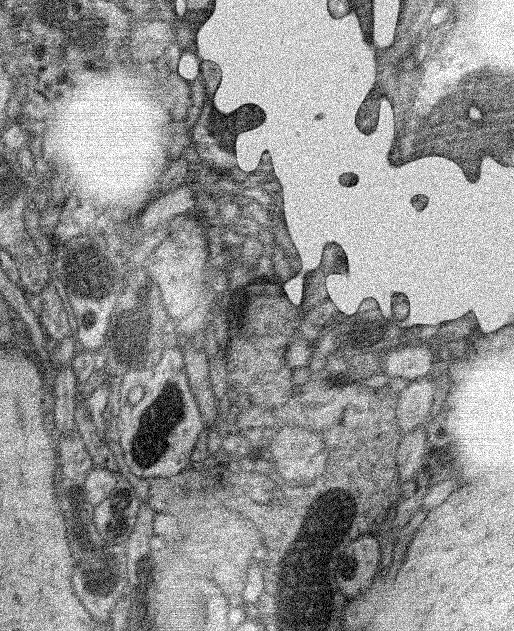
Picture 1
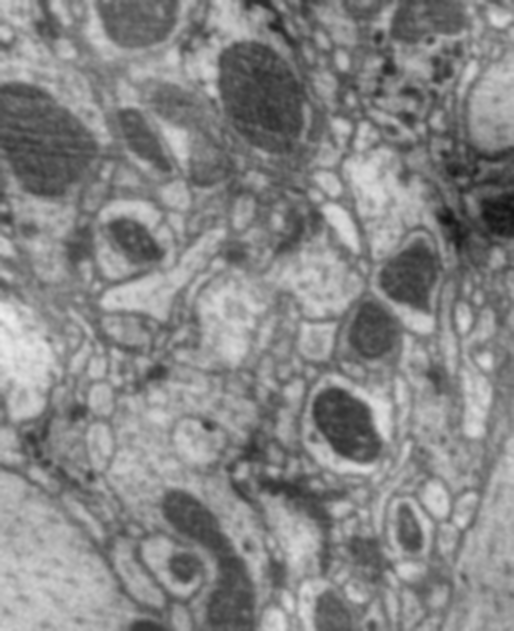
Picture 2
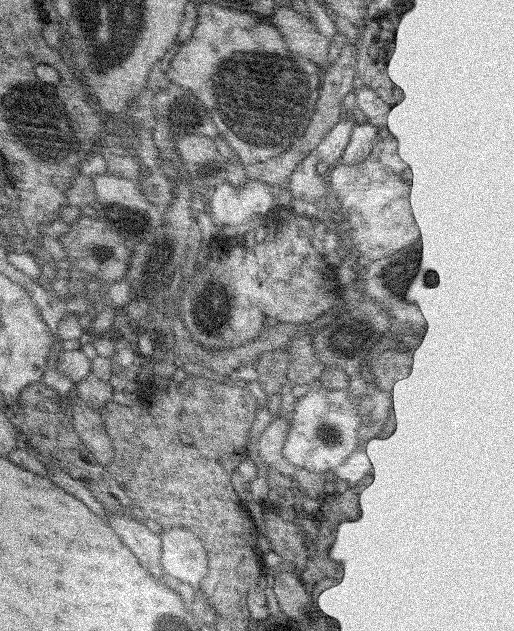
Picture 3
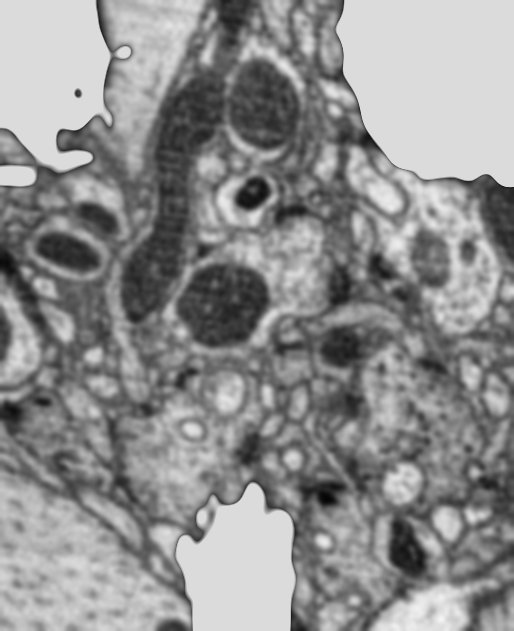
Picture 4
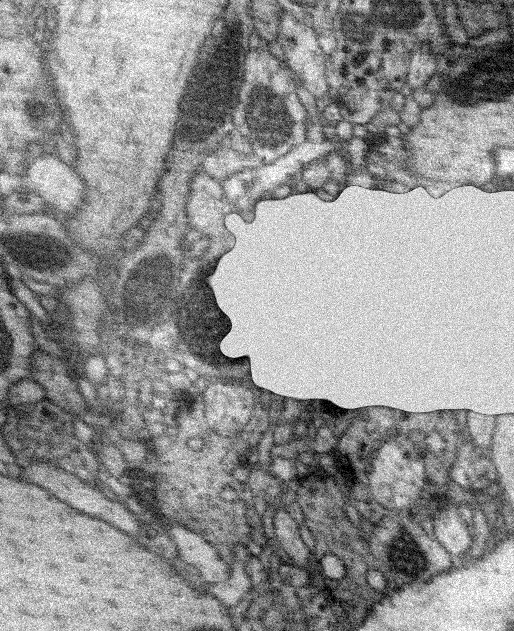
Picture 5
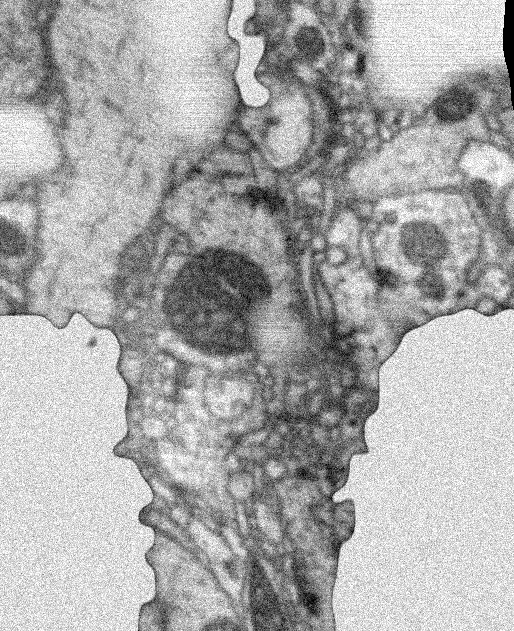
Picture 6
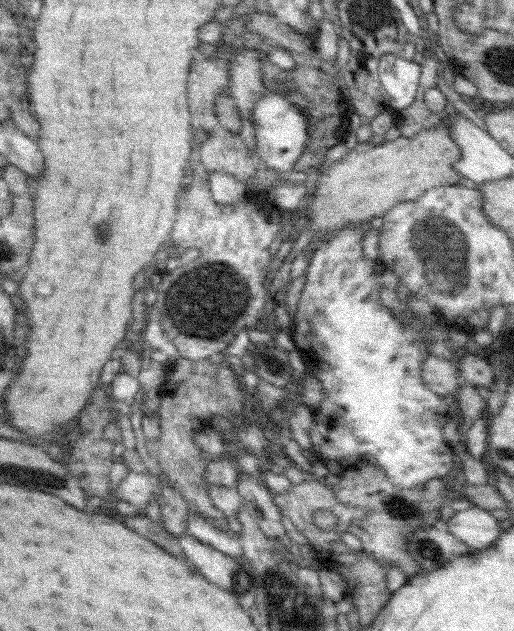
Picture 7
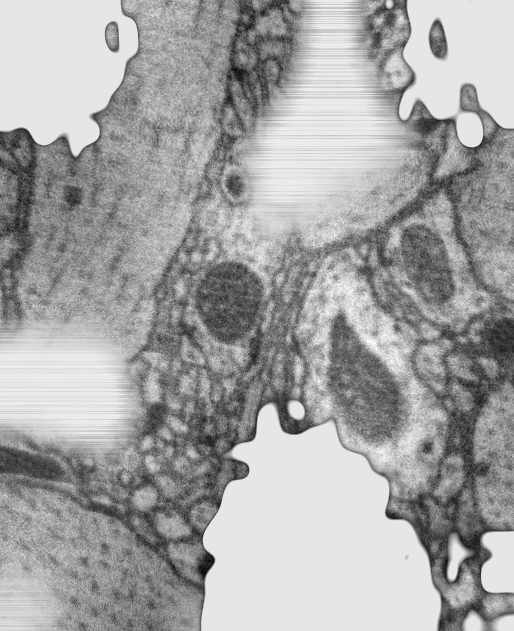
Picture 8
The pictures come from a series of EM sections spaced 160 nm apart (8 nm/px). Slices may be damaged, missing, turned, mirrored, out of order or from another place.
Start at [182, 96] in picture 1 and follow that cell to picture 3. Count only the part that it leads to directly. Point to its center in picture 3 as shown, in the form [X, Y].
[303, 36]

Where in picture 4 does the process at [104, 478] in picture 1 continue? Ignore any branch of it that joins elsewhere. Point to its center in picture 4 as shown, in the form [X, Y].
[447, 520]

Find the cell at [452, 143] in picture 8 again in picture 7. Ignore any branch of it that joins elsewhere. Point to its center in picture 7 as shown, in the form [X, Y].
[484, 161]

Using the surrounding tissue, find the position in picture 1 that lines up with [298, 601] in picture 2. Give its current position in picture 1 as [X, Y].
[225, 598]

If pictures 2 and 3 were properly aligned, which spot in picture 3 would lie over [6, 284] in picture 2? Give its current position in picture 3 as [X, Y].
[5, 276]

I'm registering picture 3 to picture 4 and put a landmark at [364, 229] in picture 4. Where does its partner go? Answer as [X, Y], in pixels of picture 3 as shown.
[352, 227]

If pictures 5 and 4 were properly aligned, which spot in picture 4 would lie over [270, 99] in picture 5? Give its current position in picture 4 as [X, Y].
[268, 94]

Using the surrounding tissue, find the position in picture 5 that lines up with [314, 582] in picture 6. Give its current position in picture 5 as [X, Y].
[341, 585]

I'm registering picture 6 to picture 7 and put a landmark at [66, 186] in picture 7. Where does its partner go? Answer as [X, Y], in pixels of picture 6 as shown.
[62, 163]

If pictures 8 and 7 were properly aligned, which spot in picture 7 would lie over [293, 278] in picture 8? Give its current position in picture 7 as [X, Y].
[275, 285]

